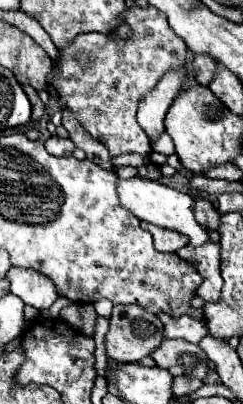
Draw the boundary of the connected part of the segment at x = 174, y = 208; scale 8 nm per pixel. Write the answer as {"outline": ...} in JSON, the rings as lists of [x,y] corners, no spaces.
{"outline":[[[132,177],[126,181],[120,179],[118,181],[118,195],[120,195],[120,203],[130,213],[134,213],[138,219],[186,235],[190,247],[196,249],[196,247],[202,247],[204,243],[210,241],[208,231],[194,219],[194,199],[190,195],[170,189],[158,181],[150,181],[150,179],[142,179],[142,177]]]}

